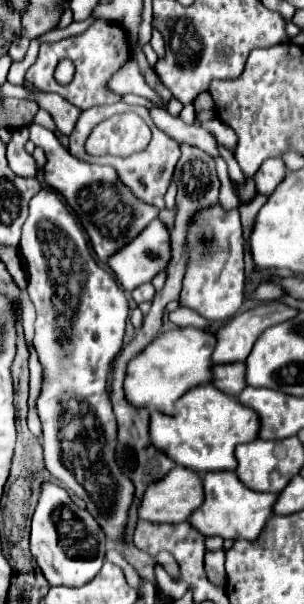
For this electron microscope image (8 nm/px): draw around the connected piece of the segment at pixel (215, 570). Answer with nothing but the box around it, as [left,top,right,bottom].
[206,551,226,585]

